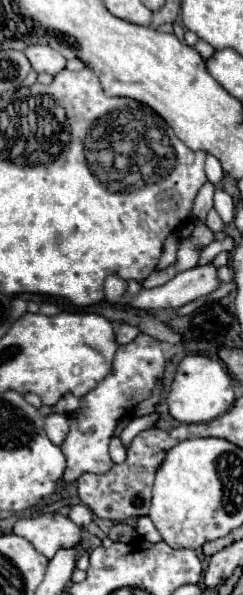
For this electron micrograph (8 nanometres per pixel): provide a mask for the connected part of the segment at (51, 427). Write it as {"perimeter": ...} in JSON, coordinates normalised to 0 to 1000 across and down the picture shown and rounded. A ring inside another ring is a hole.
{"perimeter":[[[235,692],[202,696],[185,703],[185,726],[193,726],[193,733],[202,733],[202,739],[218,746],[251,750],[259,739],[267,739],[267,733],[284,729],[284,706],[276,706],[276,699],[235,696]]]}

